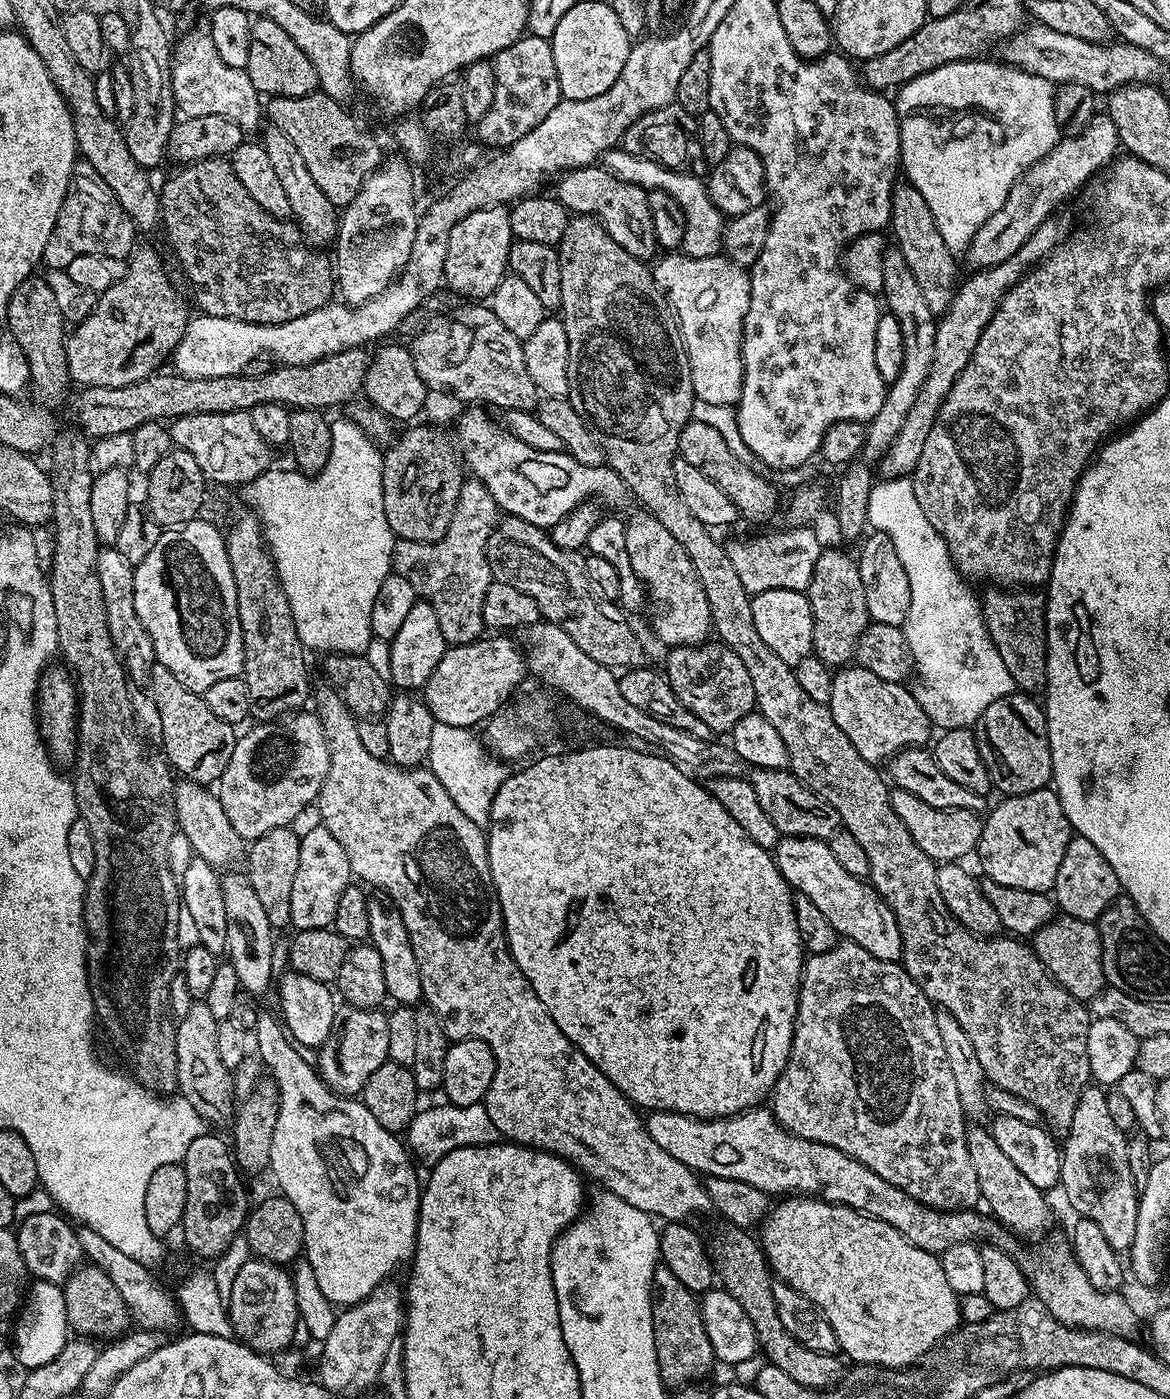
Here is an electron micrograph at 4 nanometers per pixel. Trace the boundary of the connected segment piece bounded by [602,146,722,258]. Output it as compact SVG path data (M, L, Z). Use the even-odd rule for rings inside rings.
M620 146L609 148L608 151L603 153L602 158L604 158L602 160L603 167L607 168L617 179L624 180L627 184L634 184L637 188L645 189L648 192L669 192L677 200L682 206L682 214L686 218L686 234L682 245L683 255L693 256L694 258L717 255L722 246L722 215L708 197L708 190L703 179L699 180L696 176L680 176L684 174L677 174L671 168L664 168L660 164L655 164L647 156L631 156Z

